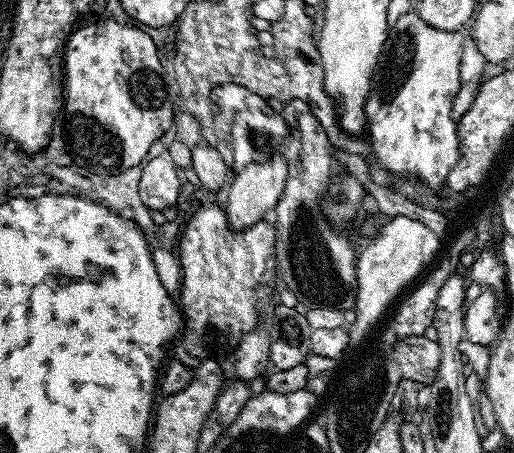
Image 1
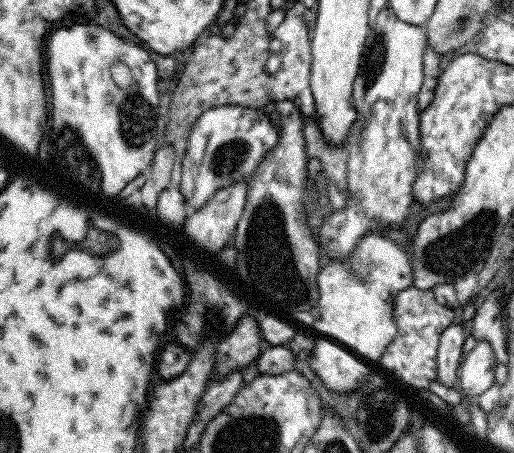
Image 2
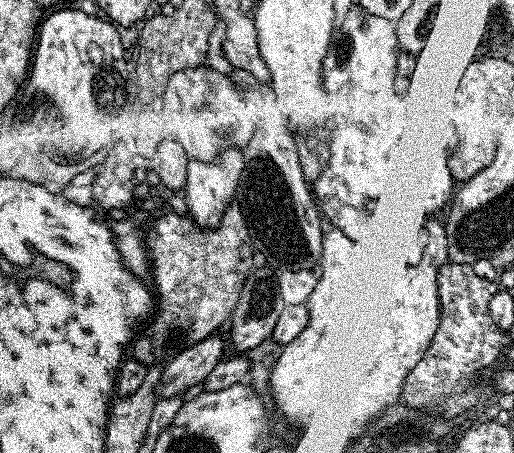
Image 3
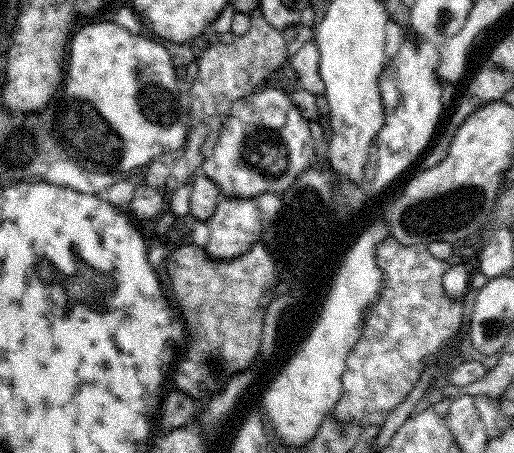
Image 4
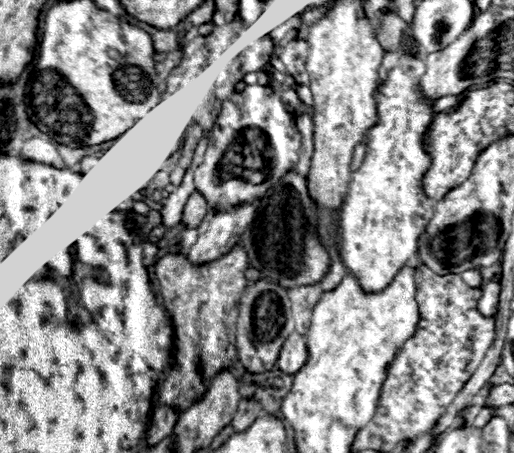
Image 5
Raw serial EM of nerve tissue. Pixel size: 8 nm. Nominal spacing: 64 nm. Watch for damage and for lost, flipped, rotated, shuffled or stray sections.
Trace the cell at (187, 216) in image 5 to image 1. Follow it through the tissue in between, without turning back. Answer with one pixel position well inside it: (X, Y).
(209, 164)

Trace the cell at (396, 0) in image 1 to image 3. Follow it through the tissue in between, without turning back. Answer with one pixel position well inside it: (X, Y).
(343, 2)

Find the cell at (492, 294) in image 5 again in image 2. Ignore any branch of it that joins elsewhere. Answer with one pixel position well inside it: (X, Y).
(452, 342)

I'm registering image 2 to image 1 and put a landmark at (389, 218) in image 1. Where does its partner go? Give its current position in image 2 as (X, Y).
(358, 227)

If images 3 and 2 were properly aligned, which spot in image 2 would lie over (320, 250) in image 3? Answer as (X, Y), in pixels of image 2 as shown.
(312, 291)

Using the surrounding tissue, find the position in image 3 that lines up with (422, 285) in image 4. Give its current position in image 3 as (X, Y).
(472, 306)

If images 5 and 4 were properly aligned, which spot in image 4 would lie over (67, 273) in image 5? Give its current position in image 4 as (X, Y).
(70, 270)

